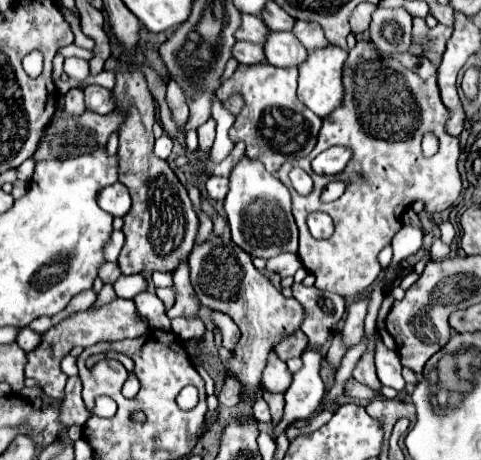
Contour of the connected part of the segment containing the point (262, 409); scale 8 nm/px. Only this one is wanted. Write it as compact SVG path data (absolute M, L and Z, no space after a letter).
M258 397L254 401L252 413L254 413L254 417L256 417L258 423L270 423L270 409L268 409L268 405L266 405L266 401L262 397Z

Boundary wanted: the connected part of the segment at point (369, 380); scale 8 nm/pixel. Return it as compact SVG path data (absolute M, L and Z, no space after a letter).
M366 351L366 353L360 357L360 361L356 363L356 367L354 367L354 371L352 371L352 377L354 377L356 381L360 381L360 383L372 387L372 389L380 389L380 381L378 381L378 377L376 377L376 369L374 369L374 365L372 365L372 351Z

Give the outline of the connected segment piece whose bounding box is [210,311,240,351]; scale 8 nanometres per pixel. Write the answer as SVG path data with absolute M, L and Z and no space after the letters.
M212 311L210 317L212 317L212 323L214 323L214 325L220 329L220 333L222 333L222 347L226 347L228 351L232 351L234 345L236 345L236 341L240 339L240 329L238 329L238 325L236 325L228 315L224 315L224 313L220 313L220 311Z

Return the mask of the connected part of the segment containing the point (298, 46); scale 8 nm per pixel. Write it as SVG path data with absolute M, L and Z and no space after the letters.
M270 31L264 41L266 61L276 67L298 67L306 61L308 51L290 31Z

